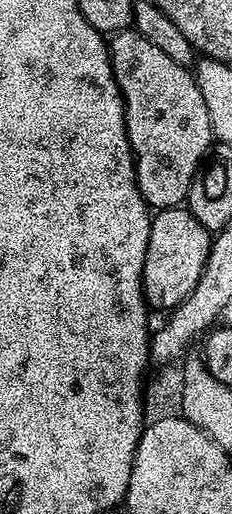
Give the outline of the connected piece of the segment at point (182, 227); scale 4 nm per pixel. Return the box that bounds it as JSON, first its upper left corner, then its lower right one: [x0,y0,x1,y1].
[142,208,211,311]

